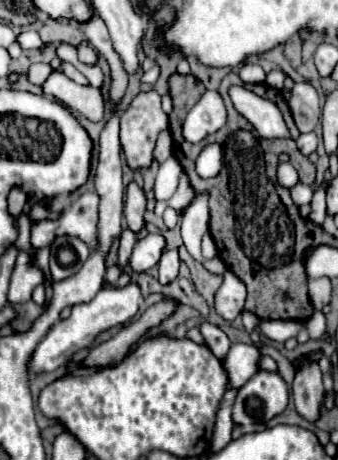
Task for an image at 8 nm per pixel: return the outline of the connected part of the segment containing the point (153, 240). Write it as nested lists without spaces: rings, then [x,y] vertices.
[[[149,233],[147,237],[143,237],[141,241],[137,241],[137,245],[133,247],[133,255],[131,255],[131,269],[133,271],[147,271],[151,267],[155,267],[165,251],[165,237],[161,233]]]

